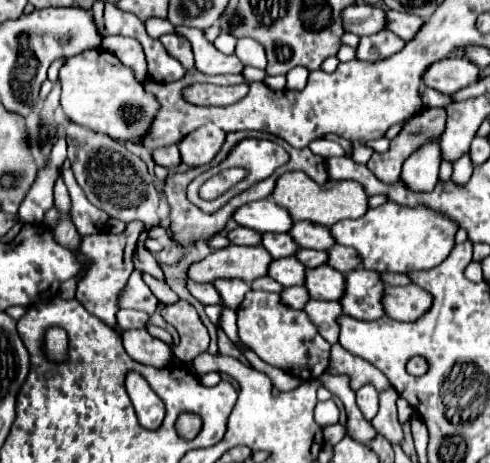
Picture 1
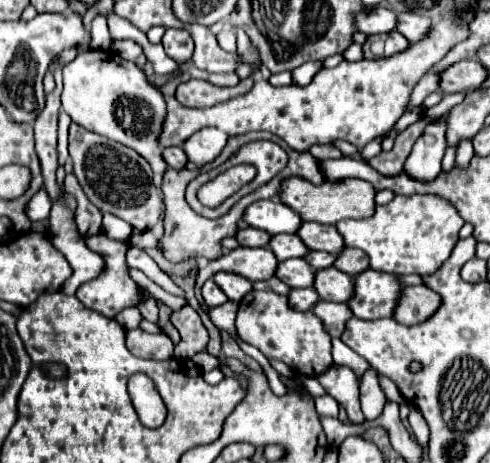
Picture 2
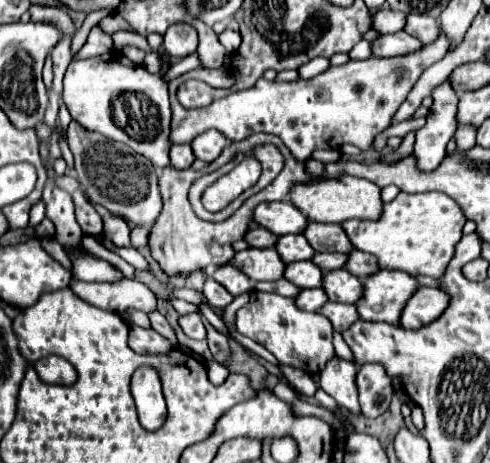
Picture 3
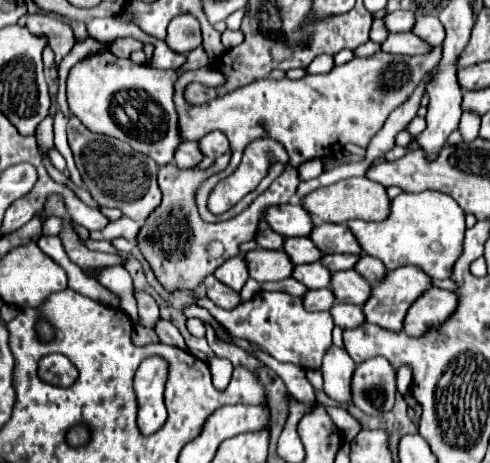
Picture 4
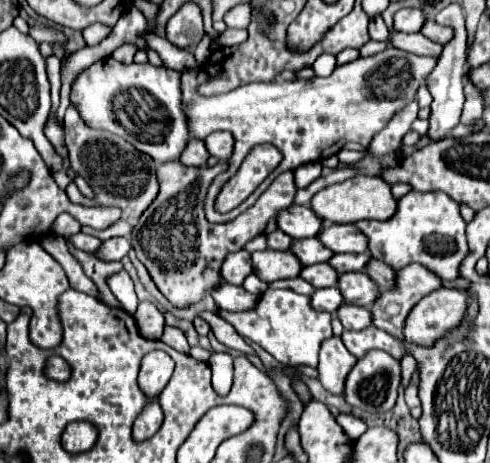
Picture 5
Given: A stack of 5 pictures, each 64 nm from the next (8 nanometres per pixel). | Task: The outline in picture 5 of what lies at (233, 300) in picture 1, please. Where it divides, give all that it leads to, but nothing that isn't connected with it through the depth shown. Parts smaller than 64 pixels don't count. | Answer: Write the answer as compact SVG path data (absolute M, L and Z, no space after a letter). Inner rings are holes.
M238 250L238 252L228 254L222 264L222 278L228 284L240 286L250 272L252 272L252 260L246 250Z

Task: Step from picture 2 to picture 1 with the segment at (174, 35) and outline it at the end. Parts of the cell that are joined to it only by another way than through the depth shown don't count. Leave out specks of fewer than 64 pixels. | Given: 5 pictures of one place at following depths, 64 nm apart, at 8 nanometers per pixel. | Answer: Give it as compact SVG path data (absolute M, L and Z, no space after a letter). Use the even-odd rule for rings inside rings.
M164 34L164 36L160 36L160 42L164 44L164 48L166 48L166 52L170 56L180 60L180 64L184 68L194 68L192 48L190 48L190 42L184 36L180 36L180 34Z

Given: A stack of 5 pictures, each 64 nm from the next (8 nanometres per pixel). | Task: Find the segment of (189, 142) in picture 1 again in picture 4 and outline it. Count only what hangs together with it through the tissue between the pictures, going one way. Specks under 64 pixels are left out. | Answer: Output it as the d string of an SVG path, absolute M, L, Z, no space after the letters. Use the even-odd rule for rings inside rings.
M210 132L208 136L204 136L200 142L200 150L204 150L204 156L208 156L208 158L218 158L218 156L222 156L222 154L228 154L230 152L230 142L228 142L228 138L226 138L226 134L224 132Z

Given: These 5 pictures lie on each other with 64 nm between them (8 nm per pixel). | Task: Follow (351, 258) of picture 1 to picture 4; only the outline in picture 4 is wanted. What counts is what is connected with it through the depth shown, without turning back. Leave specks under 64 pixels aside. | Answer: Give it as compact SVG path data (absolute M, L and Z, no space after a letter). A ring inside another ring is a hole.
M362 254L360 264L356 264L354 270L360 272L372 286L380 284L380 280L384 280L384 276L386 276L386 272L388 272L386 266L384 266L380 260L376 260L376 258L372 258L372 256L366 256L366 254Z

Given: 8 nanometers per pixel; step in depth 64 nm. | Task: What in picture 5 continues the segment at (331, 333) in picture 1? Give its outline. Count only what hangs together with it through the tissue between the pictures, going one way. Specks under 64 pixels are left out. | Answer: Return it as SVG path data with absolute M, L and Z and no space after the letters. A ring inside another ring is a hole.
M344 304L338 308L336 314L338 314L344 330L364 330L364 328L372 326L372 312L368 308Z

